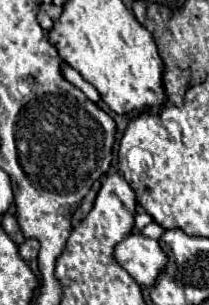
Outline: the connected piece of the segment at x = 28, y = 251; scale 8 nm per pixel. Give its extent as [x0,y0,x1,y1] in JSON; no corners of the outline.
[18,240,40,260]

